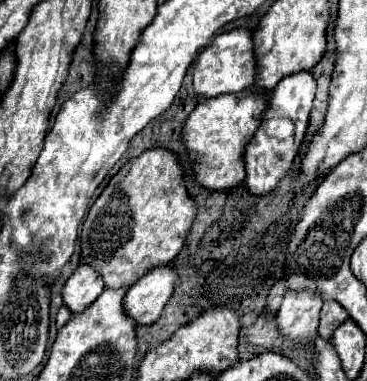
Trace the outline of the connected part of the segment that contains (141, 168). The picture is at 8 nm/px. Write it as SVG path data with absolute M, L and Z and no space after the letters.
M150 149L130 159L92 205L80 233L80 259L98 269L108 289L128 289L150 269L168 265L178 255L194 219L194 199L188 195L178 155Z

